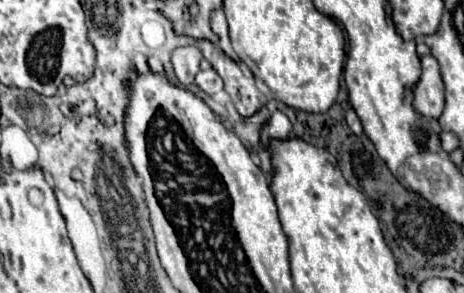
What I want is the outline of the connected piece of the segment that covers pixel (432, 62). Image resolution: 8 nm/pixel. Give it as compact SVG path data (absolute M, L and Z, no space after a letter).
M423 56L421 58L421 80L417 82L413 94L417 108L421 110L421 104L445 104L445 90L443 90L443 80L439 74L439 64L433 56Z

